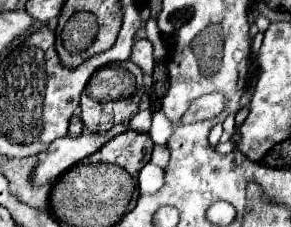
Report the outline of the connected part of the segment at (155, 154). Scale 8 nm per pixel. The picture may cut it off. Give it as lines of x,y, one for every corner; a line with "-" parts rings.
155,145
151,154
151,161
161,168
165,168
169,162
170,152
166,146

